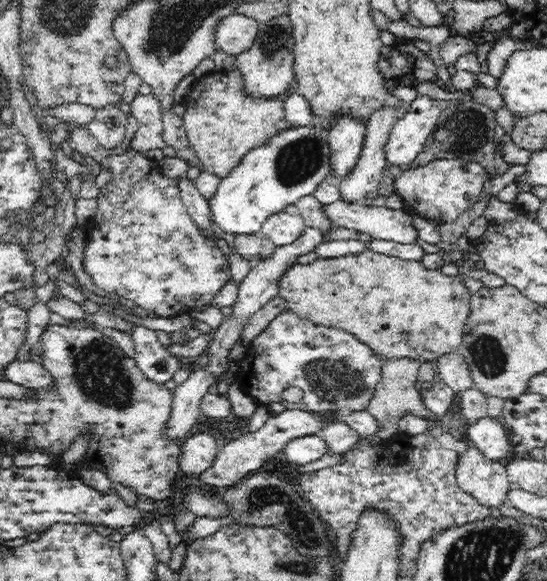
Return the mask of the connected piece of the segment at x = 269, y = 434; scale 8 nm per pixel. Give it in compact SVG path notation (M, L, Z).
M299 407L285 409L281 413L270 416L264 425L255 432L247 432L245 435L234 439L231 443L219 446L212 466L202 470L202 472L198 472L194 477L198 478L202 484L206 484L209 488L217 490L234 486L244 477L258 472L265 462L269 461L280 450L284 450L292 440L308 435L316 435L330 423L340 422L344 412L349 413L347 410L314 412L312 410L302 410Z

